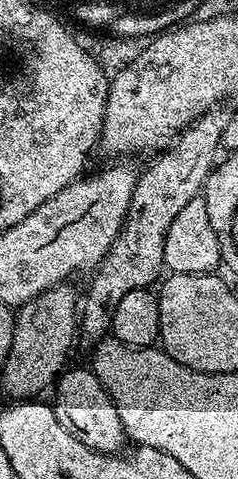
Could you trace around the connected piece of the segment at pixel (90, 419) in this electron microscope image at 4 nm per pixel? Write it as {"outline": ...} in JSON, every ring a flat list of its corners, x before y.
{"outline":[[66,369,58,377,55,383,57,395,51,398,51,405,59,424,75,436,87,448,98,450,104,454,115,454,122,449,121,446,127,442,127,435,123,424,119,420,119,412,112,400,109,399,109,393,105,391,105,385,97,379,92,369,85,370]]}

